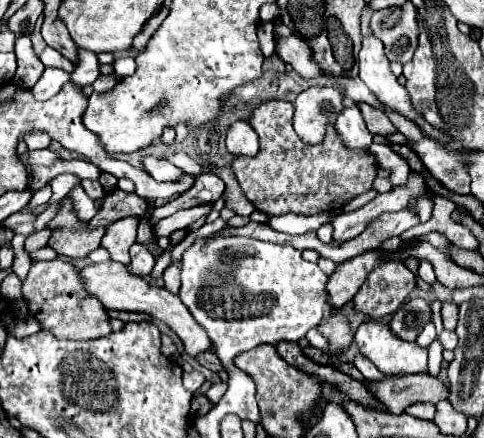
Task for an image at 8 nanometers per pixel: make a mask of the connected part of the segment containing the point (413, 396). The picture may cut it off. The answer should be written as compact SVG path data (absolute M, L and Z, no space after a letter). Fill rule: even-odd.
M430 374L384 378L378 382L368 382L366 388L390 414L402 414L416 402L436 404L448 398L446 386Z

